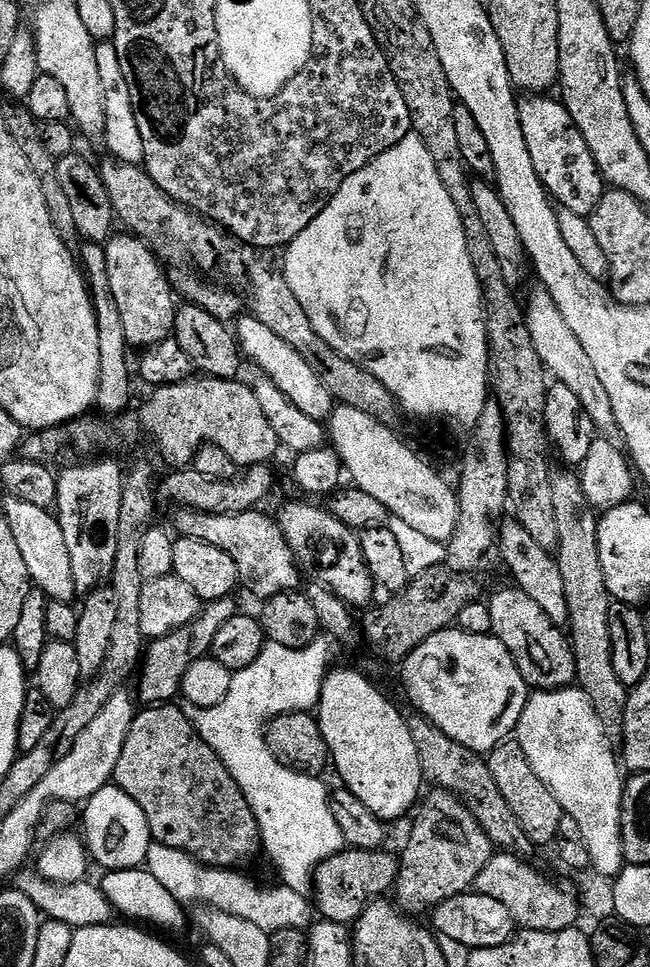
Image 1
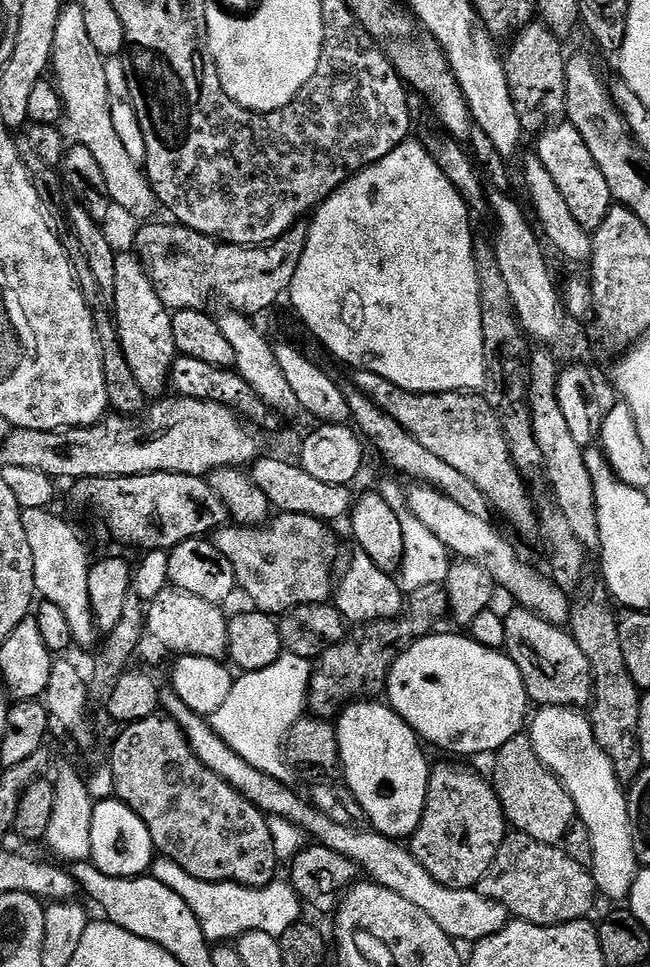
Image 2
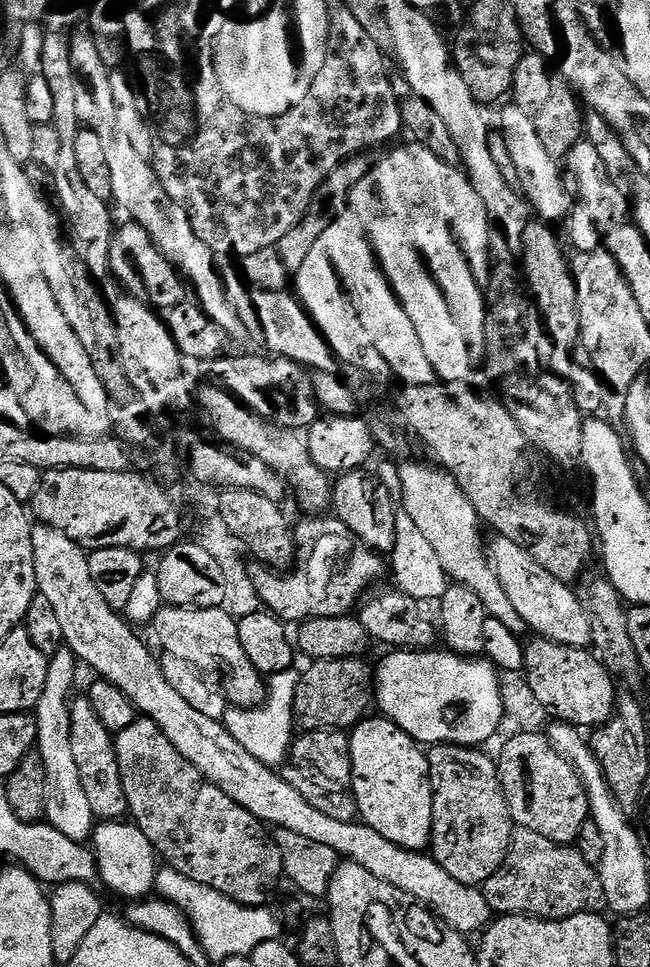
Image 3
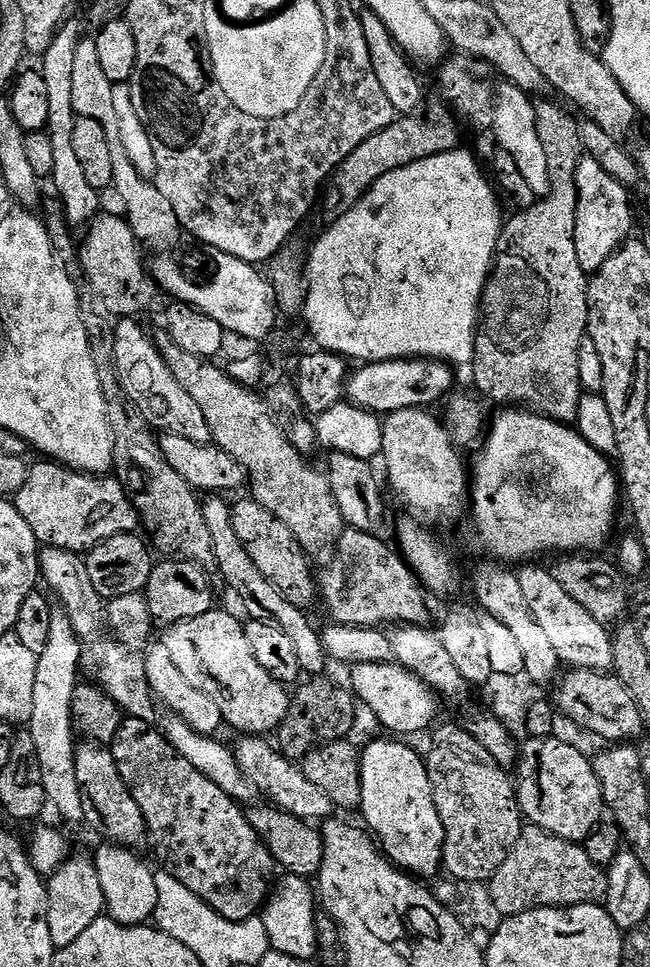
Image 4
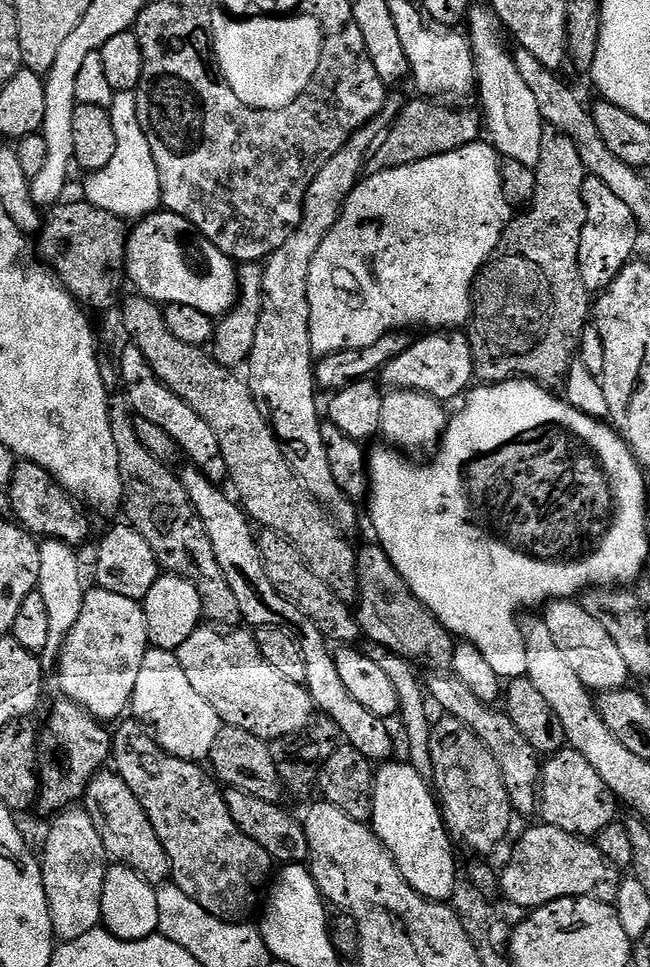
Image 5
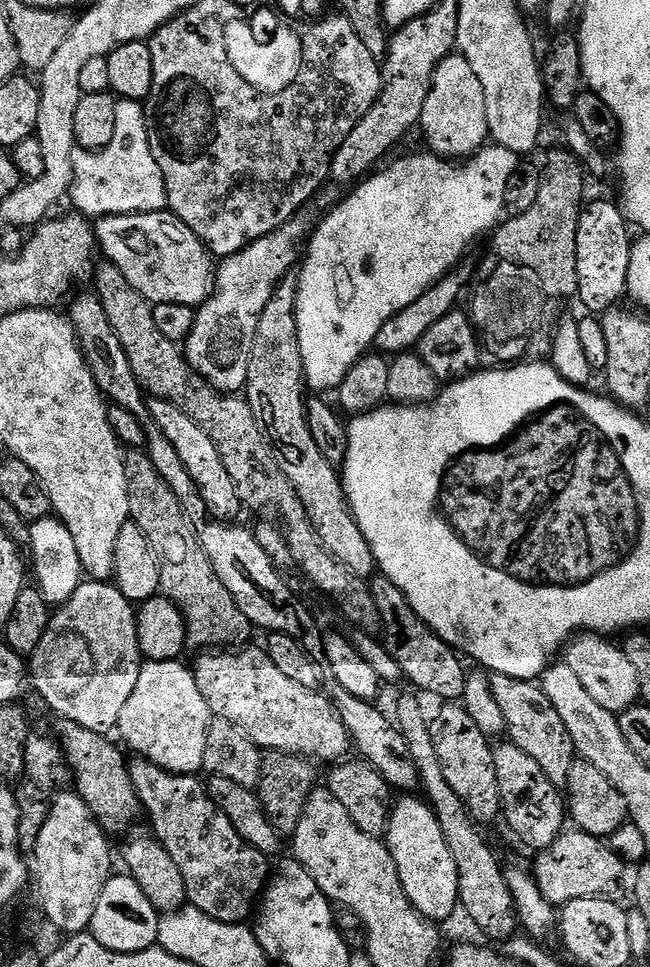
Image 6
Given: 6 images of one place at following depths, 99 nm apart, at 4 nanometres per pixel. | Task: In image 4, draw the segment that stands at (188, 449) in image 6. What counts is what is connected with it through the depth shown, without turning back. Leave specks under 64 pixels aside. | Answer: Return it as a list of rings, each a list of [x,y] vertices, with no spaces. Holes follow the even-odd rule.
[[[124,318],[115,325],[116,373],[125,394],[130,397],[133,406],[142,410],[146,422],[153,429],[162,428],[165,433],[184,435],[192,442],[211,445],[210,426],[206,422],[206,414],[202,414],[202,406],[198,406],[198,402],[186,394],[186,386],[182,386],[182,382],[178,382],[178,378],[170,372],[170,366],[164,361],[153,333],[148,333],[140,323],[136,318]]]

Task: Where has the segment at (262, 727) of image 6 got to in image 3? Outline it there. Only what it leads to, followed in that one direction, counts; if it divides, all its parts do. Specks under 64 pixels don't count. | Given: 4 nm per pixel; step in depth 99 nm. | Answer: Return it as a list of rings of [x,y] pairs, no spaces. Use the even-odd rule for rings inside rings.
[[[161,606],[151,622],[156,628],[163,651],[174,658],[190,662],[196,671],[217,676],[219,691],[233,708],[256,708],[264,702],[266,680],[261,672],[246,658],[242,638],[238,638],[238,620],[219,608],[174,608]]]

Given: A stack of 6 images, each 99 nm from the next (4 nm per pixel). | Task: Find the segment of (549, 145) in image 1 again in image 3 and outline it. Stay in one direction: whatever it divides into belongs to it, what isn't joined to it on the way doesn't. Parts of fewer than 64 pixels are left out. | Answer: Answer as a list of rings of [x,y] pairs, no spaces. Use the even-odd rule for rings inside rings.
[[[581,138],[581,140],[578,141],[577,144],[571,148],[571,150],[568,152],[567,156],[564,157],[562,161],[562,175],[564,177],[564,189],[568,191],[569,196],[572,197],[572,211],[566,221],[566,227],[568,227],[568,236],[567,239],[570,241],[572,239],[572,244],[574,247],[577,248],[578,251],[581,252],[581,254],[587,254],[590,252],[593,252],[594,250],[598,250],[598,246],[601,242],[603,242],[604,237],[607,236],[609,230],[612,228],[615,228],[618,224],[623,224],[625,221],[629,219],[630,216],[630,205],[628,202],[628,199],[625,198],[625,196],[622,194],[622,190],[618,190],[618,186],[614,186],[614,182],[610,182],[610,178],[606,174],[606,165],[602,163],[602,158],[598,154],[598,150],[594,150],[594,146],[590,146],[590,142],[588,140],[585,140]]]

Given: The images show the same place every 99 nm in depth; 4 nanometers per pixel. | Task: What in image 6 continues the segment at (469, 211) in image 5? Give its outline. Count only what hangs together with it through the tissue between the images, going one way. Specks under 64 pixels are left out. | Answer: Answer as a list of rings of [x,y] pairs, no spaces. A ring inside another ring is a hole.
[[[499,146],[485,147],[482,154],[467,157],[463,162],[453,162],[431,154],[423,155],[396,160],[385,172],[377,171],[375,174],[361,179],[351,189],[353,192],[317,228],[315,225],[314,231],[307,241],[307,244],[309,243],[308,253],[305,256],[303,253],[302,263],[299,265],[301,268],[296,289],[296,317],[298,318],[298,346],[302,350],[302,362],[304,363],[304,378],[307,387],[311,391],[312,388],[316,391],[313,393],[328,394],[324,392],[330,391],[331,388],[332,391],[339,389],[342,378],[346,378],[349,370],[375,345],[380,327],[390,318],[394,318],[394,314],[406,310],[406,306],[418,302],[418,298],[422,298],[422,294],[426,294],[426,290],[430,290],[430,286],[434,286],[442,277],[453,271],[467,257],[464,255],[467,254],[468,247],[483,232],[491,233],[501,223],[502,217],[505,215],[506,186],[508,179],[516,173],[517,168],[521,167],[522,160],[519,155],[510,154],[505,148]]]

